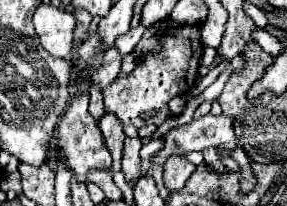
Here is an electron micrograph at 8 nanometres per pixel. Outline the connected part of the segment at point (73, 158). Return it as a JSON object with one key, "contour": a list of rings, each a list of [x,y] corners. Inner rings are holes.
{"contour":[[[74,91],[70,105],[58,123],[58,143],[56,145],[60,149],[60,155],[66,157],[68,167],[72,167],[72,171],[76,173],[78,181],[86,181],[88,171],[92,171],[92,169],[110,169],[112,167],[112,155],[104,143],[102,131],[100,131],[96,119],[88,111],[88,95],[80,95],[78,91]]]}

